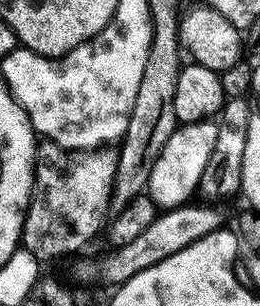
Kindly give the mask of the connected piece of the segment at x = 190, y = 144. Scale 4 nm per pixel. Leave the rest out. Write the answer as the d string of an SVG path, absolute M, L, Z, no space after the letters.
M215 121L186 122L177 125L176 131L166 140L158 160L154 160L154 168L148 177L147 195L161 211L173 210L189 201L191 194L200 189L202 172L206 168L206 160L210 160L210 152L214 152L214 140L218 140L219 125Z

